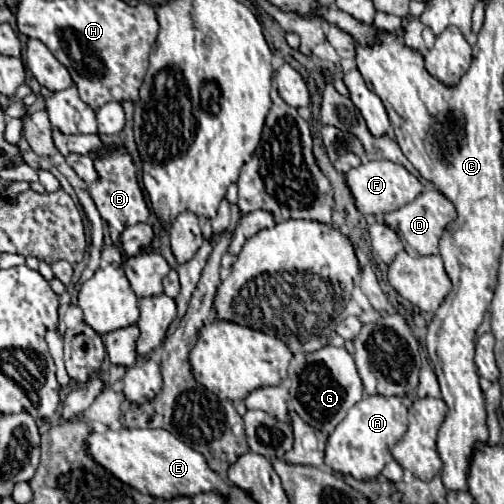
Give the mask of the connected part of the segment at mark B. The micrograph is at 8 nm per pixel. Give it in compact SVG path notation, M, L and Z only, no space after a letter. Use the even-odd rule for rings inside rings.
M115 149L111 155L95 159L95 169L99 173L99 181L91 185L91 199L95 201L101 217L109 223L109 233L111 233L113 243L117 243L117 239L125 227L135 225L139 221L147 221L149 207L145 203L143 191L139 189L135 165L133 165L131 157L125 153L125 149Z

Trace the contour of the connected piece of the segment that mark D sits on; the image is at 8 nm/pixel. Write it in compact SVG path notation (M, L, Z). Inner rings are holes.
M433 185L425 187L425 191L405 207L391 211L389 215L383 217L385 223L389 223L395 230L403 243L405 251L411 256L437 255L439 253L439 237L443 229L455 219L455 209L449 203L447 197L443 197Z

